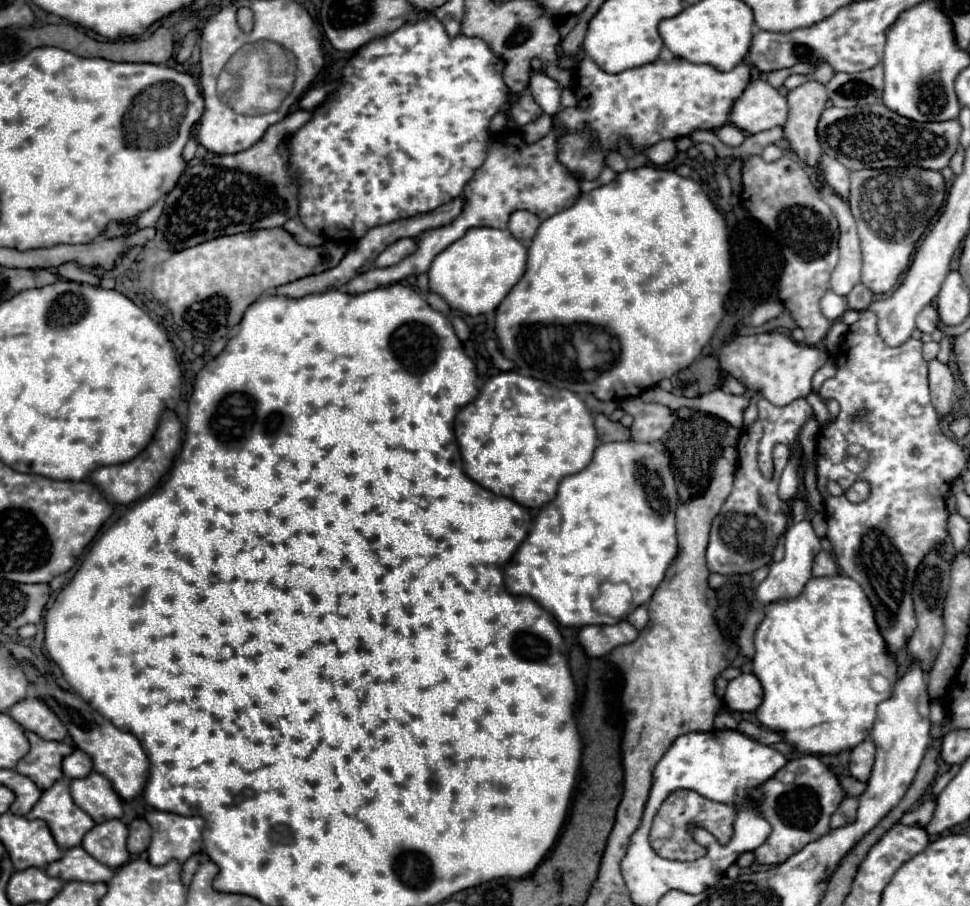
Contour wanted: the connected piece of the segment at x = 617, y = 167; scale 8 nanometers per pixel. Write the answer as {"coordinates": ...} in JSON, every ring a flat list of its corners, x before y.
{"coordinates":[[611,152,611,154,607,156,607,166,613,168,615,172,625,172,625,170,627,170,625,158,623,158,621,154,617,154,617,152]]}

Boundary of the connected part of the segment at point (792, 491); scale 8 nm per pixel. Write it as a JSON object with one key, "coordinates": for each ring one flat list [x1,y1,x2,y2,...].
{"coordinates":[[791,448,791,458,781,474,781,480,779,480,779,496,787,502,797,498,797,464,799,464,799,456]]}

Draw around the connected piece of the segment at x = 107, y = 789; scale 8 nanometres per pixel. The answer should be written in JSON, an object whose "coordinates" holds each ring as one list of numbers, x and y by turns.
{"coordinates":[[97,772,85,778,71,780,71,796,79,808,83,808,95,822,109,818,121,818,121,798,111,788,111,782]]}

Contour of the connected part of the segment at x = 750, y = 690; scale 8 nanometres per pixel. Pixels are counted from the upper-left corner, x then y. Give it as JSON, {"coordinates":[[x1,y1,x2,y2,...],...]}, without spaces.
{"coordinates":[[743,672,737,678,729,680,723,700,733,712,753,712,761,704,761,698,763,690,757,676,751,672]]}

